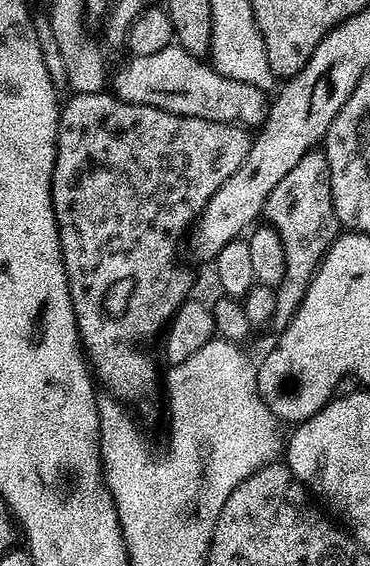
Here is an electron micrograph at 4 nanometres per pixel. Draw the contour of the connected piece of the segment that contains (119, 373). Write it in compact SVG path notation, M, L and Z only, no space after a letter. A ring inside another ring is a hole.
M96 91L95 93L83 93L82 95L73 93L68 96L70 99L64 100L63 106L60 108L57 116L57 156L53 162L53 212L55 213L55 221L57 222L57 232L59 233L59 241L61 242L61 256L65 262L65 272L67 273L67 285L69 286L69 296L71 297L71 305L75 313L75 321L77 322L77 335L81 339L81 345L85 353L86 360L91 368L92 374L95 376L96 382L100 384L106 392L112 393L116 398L124 401L130 408L142 407L143 410L149 411L153 407L153 398L159 395L159 375L157 379L157 367L153 364L153 359L144 351L143 348L137 347L137 343L145 343L148 339L153 339L162 334L168 327L170 319L176 313L178 307L185 300L190 298L191 292L189 290L193 287L193 277L189 274L187 268L181 264L181 259L177 256L177 250L182 250L183 240L188 236L192 226L201 217L201 211L207 205L207 201L211 197L215 197L215 189L219 189L219 185L223 185L223 181L227 181L227 177L231 177L231 173L235 173L235 169L239 169L239 165L243 165L243 161L249 152L249 145L251 142L251 135L246 128L236 123L216 123L215 121L203 121L199 117L183 117L175 113L167 113L163 109L155 109L149 107L144 103L143 105L135 105L134 103L125 103L118 99L112 93L105 91Z

